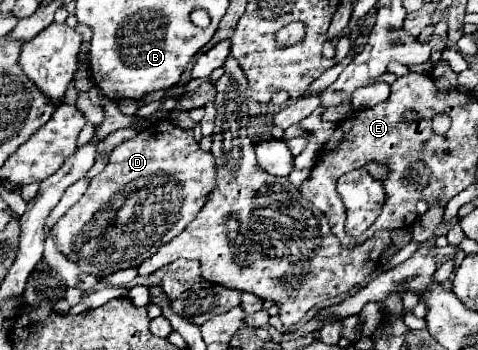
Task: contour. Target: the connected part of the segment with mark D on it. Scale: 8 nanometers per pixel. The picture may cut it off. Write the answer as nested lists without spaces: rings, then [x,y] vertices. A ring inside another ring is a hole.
[[[166,120],[156,122],[160,130],[144,128],[132,140],[122,142],[110,152],[106,168],[92,178],[86,194],[54,224],[52,238],[56,248],[82,272],[98,278],[122,268],[136,268],[142,260],[156,254],[160,246],[176,238],[200,212],[206,196],[216,184],[216,166],[210,152],[202,152],[190,130],[182,130]],[[118,214],[126,214],[122,220]]]

